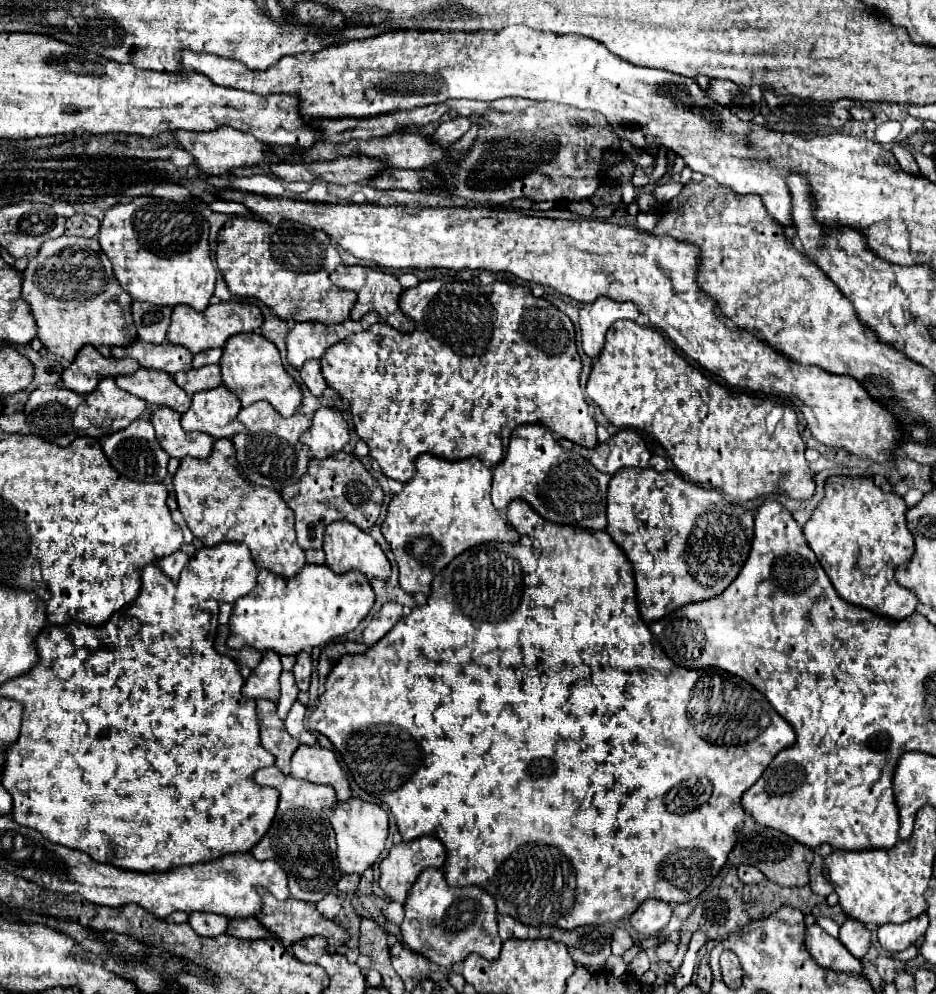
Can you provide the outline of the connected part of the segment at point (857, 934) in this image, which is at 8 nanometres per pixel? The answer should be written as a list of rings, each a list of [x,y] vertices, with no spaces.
[[[848,918],[840,926],[840,942],[850,950],[852,956],[862,958],[870,948],[870,930],[862,922]]]

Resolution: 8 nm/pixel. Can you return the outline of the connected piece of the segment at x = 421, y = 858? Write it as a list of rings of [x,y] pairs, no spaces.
[[[420,836],[412,842],[400,842],[400,844],[394,844],[388,852],[388,856],[380,862],[380,888],[382,892],[394,900],[394,902],[404,902],[412,884],[416,882],[418,874],[426,868],[442,868],[444,864],[444,858],[446,858],[446,850],[442,846],[442,842],[434,836]]]

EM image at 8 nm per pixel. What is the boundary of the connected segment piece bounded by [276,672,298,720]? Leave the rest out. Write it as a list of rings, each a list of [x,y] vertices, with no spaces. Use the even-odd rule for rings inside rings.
[[[282,672],[280,674],[280,688],[282,688],[282,696],[276,702],[276,706],[278,706],[278,716],[284,720],[288,710],[290,710],[290,706],[296,702],[296,694],[298,694],[298,688],[296,688],[296,682],[292,678],[292,672]]]

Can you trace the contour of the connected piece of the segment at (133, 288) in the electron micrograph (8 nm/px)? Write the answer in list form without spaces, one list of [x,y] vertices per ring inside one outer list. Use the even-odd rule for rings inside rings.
[[[140,196],[106,212],[98,242],[114,266],[116,280],[134,300],[162,306],[188,304],[202,312],[214,294],[218,276],[210,258],[208,228],[202,208],[196,204]]]

